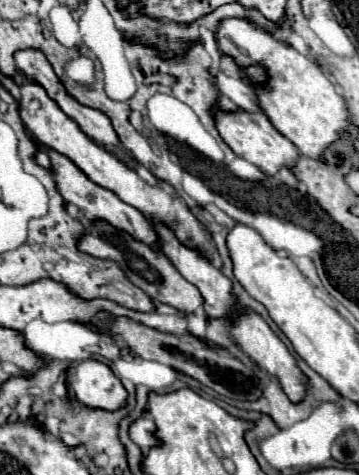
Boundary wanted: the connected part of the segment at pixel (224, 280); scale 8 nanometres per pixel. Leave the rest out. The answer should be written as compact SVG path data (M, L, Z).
M150 221L154 233L158 233L158 241L162 241L162 253L172 261L172 265L192 283L196 285L196 289L200 291L200 295L204 297L204 313L208 317L228 317L230 307L234 297L230 295L230 279L222 275L220 269L216 269L212 265L212 261L206 261L206 257L202 257L202 253L198 253L198 249L186 249L186 245L178 245L178 241L174 241L174 233L170 233L170 229L162 229L162 225L154 225L154 221Z

